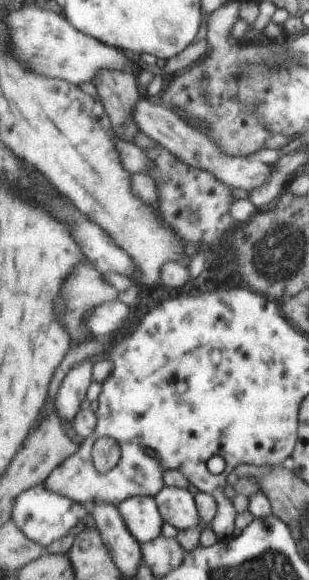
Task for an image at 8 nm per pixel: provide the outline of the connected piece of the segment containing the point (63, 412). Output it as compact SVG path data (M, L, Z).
M83 361L65 377L56 397L56 410L60 418L73 425L81 405L87 397L87 389L93 381L93 361Z

